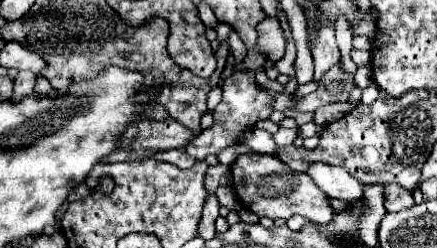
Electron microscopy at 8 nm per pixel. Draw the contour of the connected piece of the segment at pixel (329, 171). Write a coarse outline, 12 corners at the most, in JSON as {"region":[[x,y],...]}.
{"region":[[339,166],[307,174],[331,198],[363,200],[363,184]]}

